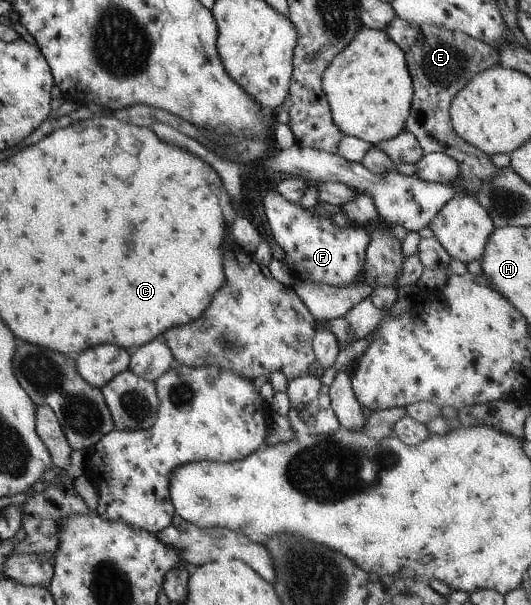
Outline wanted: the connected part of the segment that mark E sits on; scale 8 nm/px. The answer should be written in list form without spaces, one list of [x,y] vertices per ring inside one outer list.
[[[395,16],[384,30],[387,37],[404,52],[407,71],[412,85],[412,98],[409,115],[404,130],[413,134],[422,153],[443,153],[453,158],[459,166],[458,185],[463,195],[470,195],[479,190],[483,180],[491,180],[498,170],[493,166],[489,156],[477,151],[473,146],[458,138],[451,127],[448,108],[453,96],[483,70],[497,66],[498,51],[491,46],[475,40],[455,30],[441,26],[413,25]]]

